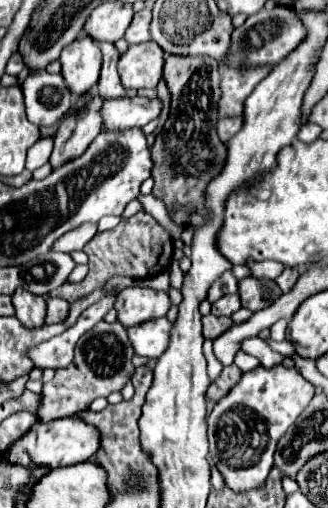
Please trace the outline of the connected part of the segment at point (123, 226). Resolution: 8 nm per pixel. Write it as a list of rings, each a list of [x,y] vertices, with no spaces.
[[[142,210],[126,220],[120,220],[120,224],[116,228],[106,230],[106,232],[98,232],[84,246],[84,252],[88,254],[88,268],[90,268],[86,278],[80,284],[62,284],[58,290],[52,290],[50,296],[64,298],[72,304],[78,298],[88,296],[92,290],[104,286],[106,280],[112,276],[130,276],[136,280],[152,278],[152,276],[160,274],[162,270],[170,268],[174,246],[172,246],[170,232],[166,232],[164,226],[160,226],[156,222],[156,218],[152,218],[152,214]]]

